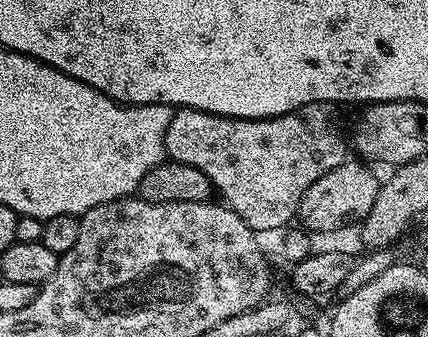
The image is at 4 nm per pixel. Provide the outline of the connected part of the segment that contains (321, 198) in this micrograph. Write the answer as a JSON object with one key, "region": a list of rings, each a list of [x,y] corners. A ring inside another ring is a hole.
{"region":[[[345,160],[344,163],[328,171],[326,175],[322,175],[322,178],[315,180],[307,188],[297,209],[298,219],[303,228],[318,235],[320,232],[328,233],[352,221],[353,223],[359,222],[369,213],[382,181],[370,169],[372,167],[369,164],[356,161]]]}

